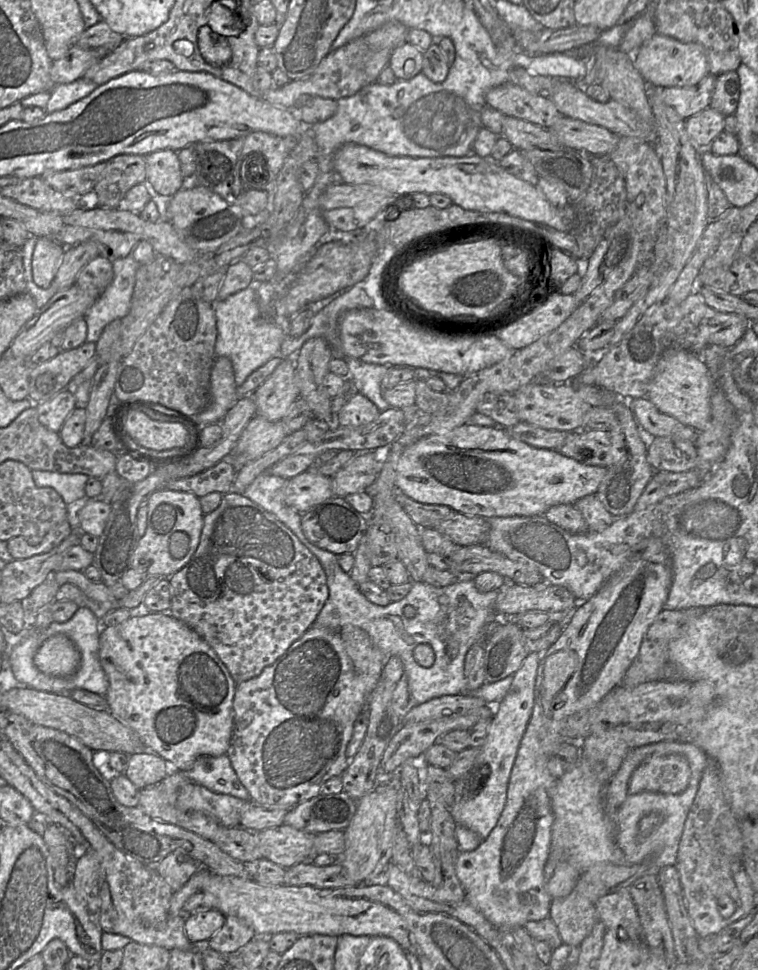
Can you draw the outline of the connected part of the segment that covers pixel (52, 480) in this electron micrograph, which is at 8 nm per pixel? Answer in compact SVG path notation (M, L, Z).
M32 470L32 478L37 487L56 490L70 508L86 497L85 485L89 476L85 474Z

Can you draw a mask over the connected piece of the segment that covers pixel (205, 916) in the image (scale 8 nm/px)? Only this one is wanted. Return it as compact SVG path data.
M218 909L186 915L185 932L192 943L208 941L225 924L226 917Z

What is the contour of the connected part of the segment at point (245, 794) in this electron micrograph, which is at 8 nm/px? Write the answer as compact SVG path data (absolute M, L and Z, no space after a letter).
M227 754L202 757L185 774L191 781L213 792L250 800L249 792L239 780Z

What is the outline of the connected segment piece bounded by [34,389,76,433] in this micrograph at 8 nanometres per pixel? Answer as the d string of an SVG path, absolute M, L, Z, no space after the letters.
M64 389L52 399L34 404L40 423L59 433L67 417L76 408L76 399L72 391Z

